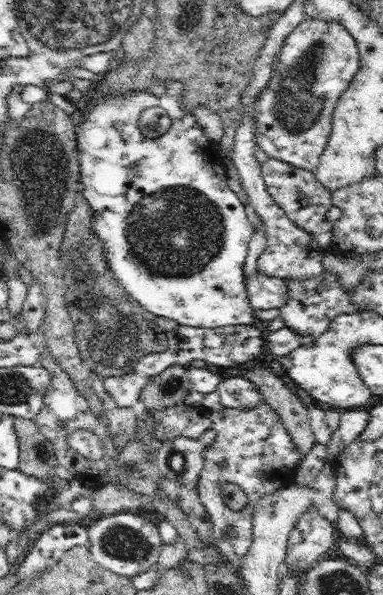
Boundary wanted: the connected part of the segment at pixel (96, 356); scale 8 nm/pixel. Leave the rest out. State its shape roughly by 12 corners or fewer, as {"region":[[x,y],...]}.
{"region":[[78,191],[59,260],[83,362],[126,375],[167,337],[116,281]]}

